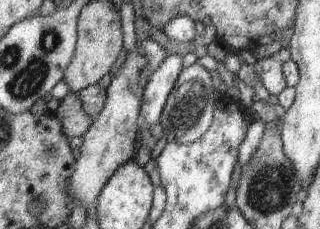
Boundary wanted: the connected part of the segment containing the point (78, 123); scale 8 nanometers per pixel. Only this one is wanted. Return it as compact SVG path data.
M72 92L62 99L60 107L54 115L62 125L64 137L69 141L74 137L84 136L93 121L84 113L77 93Z

